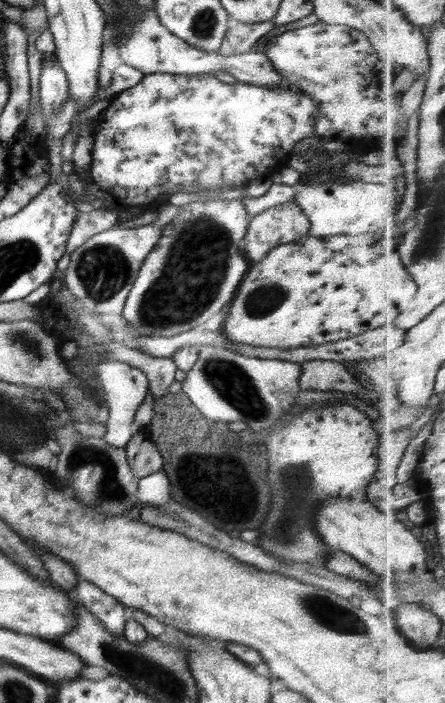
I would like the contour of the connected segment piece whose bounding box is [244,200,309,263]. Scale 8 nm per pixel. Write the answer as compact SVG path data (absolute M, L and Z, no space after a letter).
M294 201L284 202L274 208L268 208L264 212L252 215L248 226L247 234L245 235L245 252L250 260L260 262L270 249L280 244L288 244L302 239L309 232L308 217L302 211L302 208Z

